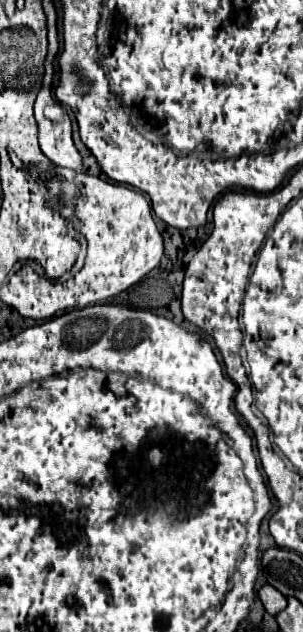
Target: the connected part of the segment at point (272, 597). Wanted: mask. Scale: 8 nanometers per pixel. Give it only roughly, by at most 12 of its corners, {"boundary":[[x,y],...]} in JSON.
{"boundary":[[271,585],[259,589],[259,599],[269,615],[285,609],[287,599]]}

